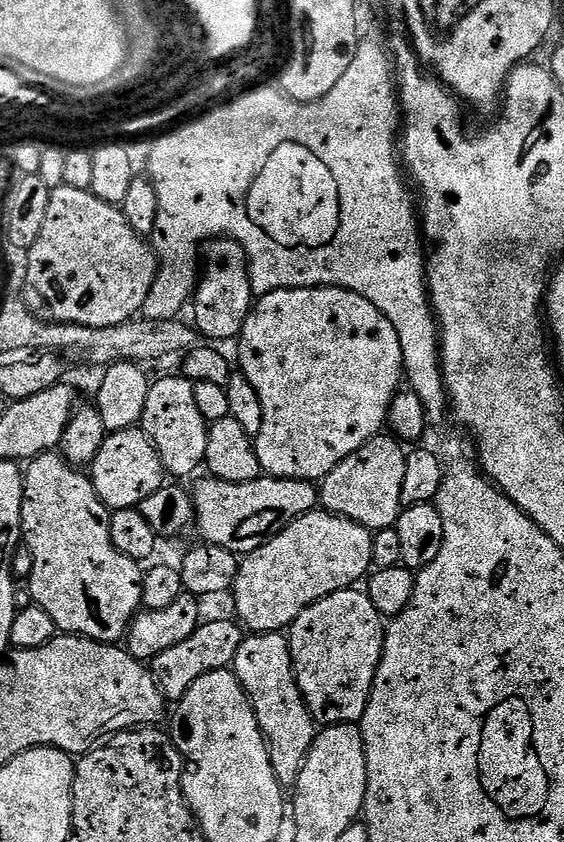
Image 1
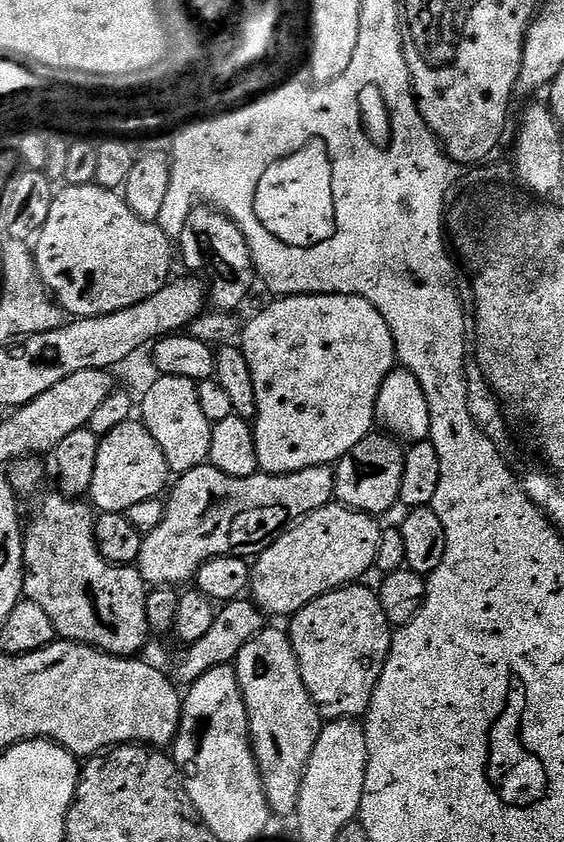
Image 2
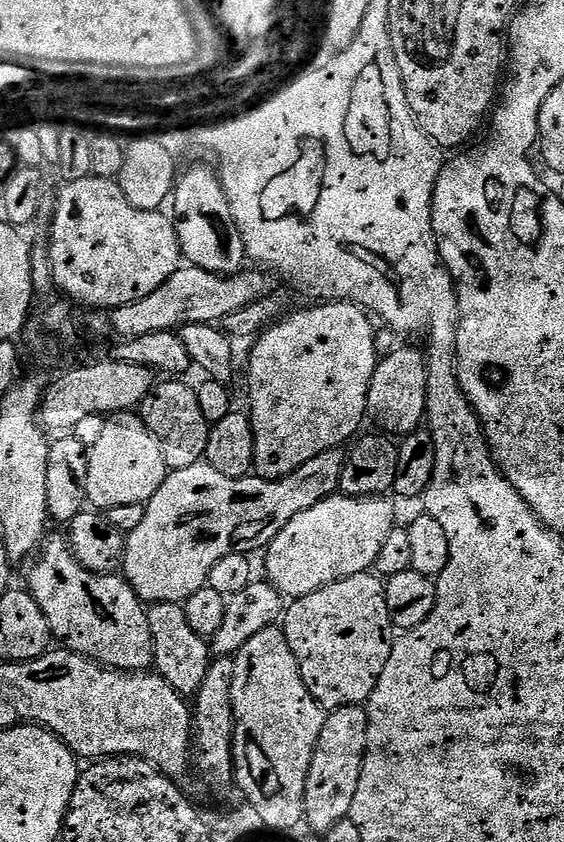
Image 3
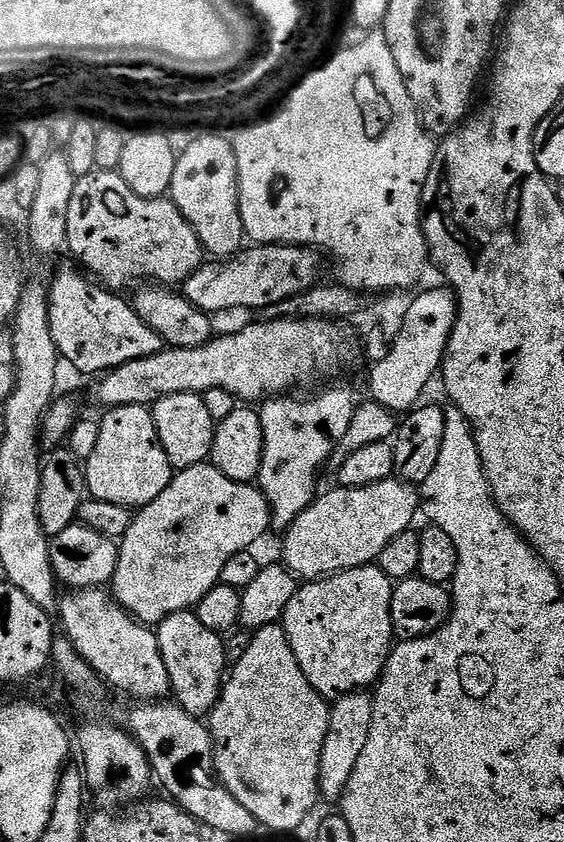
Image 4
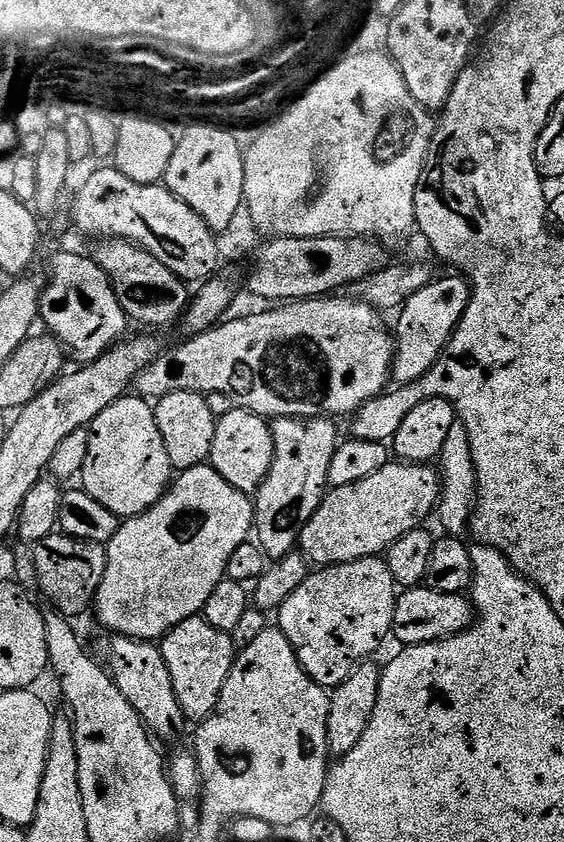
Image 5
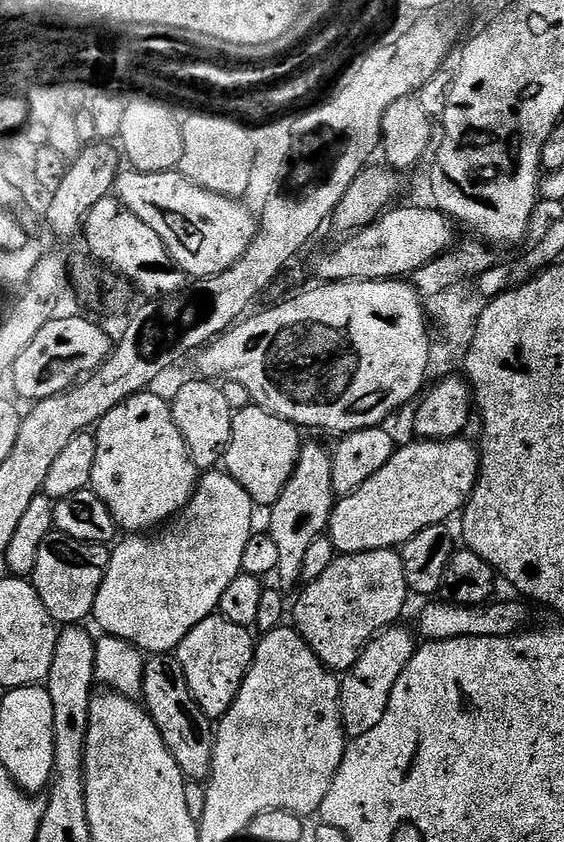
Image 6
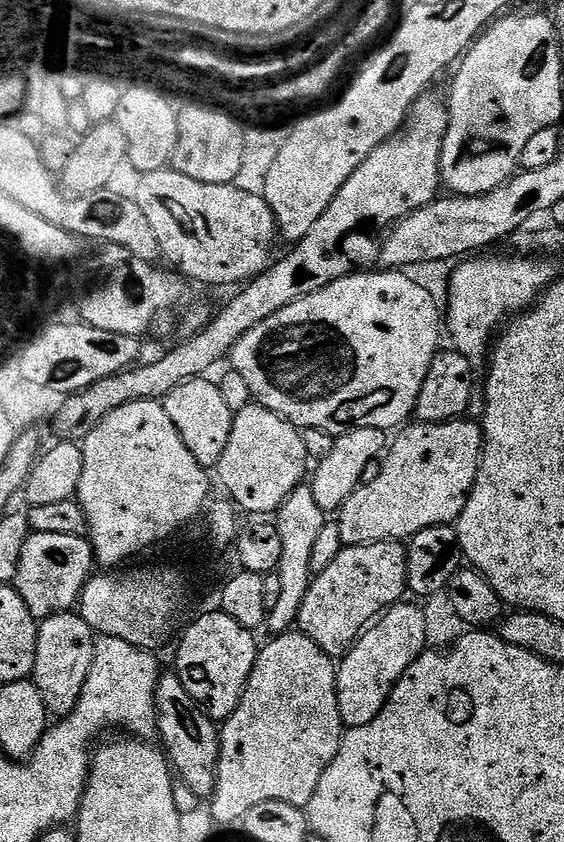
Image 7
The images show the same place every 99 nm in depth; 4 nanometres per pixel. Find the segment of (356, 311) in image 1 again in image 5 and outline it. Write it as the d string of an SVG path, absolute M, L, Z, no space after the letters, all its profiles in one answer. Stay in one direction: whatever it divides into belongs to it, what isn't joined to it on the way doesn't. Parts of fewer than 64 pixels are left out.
M282 416L271 421L276 454L272 469L268 472L268 477L264 479L259 492L255 493L254 496L254 507L256 509L254 536L266 549L269 557L279 558L285 556L299 545L300 535L306 526L306 522L310 522L310 518L314 518L314 510L318 510L318 506L322 506L324 497L328 495L330 491L328 482L330 462L342 440L342 436L336 433L336 424L335 419L323 416L310 416L307 418Z

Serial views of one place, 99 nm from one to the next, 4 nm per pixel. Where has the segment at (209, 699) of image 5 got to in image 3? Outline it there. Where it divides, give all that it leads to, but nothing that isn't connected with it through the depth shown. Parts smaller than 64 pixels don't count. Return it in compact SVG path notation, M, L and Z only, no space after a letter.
M153 604L147 609L148 621L150 622L150 634L152 635L152 658L155 671L166 683L185 698L195 697L196 691L202 686L202 678L206 678L208 667L213 662L210 644L207 639L194 634L190 622L184 613L183 604Z

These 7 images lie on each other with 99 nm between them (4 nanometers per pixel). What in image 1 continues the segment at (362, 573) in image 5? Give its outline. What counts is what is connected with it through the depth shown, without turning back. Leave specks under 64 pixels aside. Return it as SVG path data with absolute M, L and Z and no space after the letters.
M355 587L330 594L298 614L290 629L292 665L317 725L359 725L366 714L376 668L382 658L385 631L385 617L374 610L367 591Z

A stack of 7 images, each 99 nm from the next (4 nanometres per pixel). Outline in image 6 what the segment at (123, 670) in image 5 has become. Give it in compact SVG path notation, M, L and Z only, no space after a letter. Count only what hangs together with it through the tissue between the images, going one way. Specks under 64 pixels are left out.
M152 658L145 663L143 679L139 684L139 691L142 696L144 694L143 707L146 709L149 718L152 719L162 742L168 748L169 754L180 768L181 774L189 781L203 781L207 777L212 764L212 745L207 739L204 741L200 737L200 732L196 729L197 717L195 715L192 717L188 713L190 704L186 699L185 689L178 683L173 669L171 667L168 669L160 660L163 659Z

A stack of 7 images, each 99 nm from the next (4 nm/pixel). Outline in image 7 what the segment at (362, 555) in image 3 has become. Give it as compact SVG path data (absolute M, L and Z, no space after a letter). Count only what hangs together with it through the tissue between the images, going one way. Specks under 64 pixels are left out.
M457 418L441 424L412 422L403 430L397 431L395 436L396 441L393 444L391 441L379 465L380 473L361 483L340 508L338 523L345 546L373 544L387 540L404 542L427 528L439 524L451 525L460 519L462 510L466 506L468 495L472 492L480 469L480 456L484 453L484 429L475 419Z

